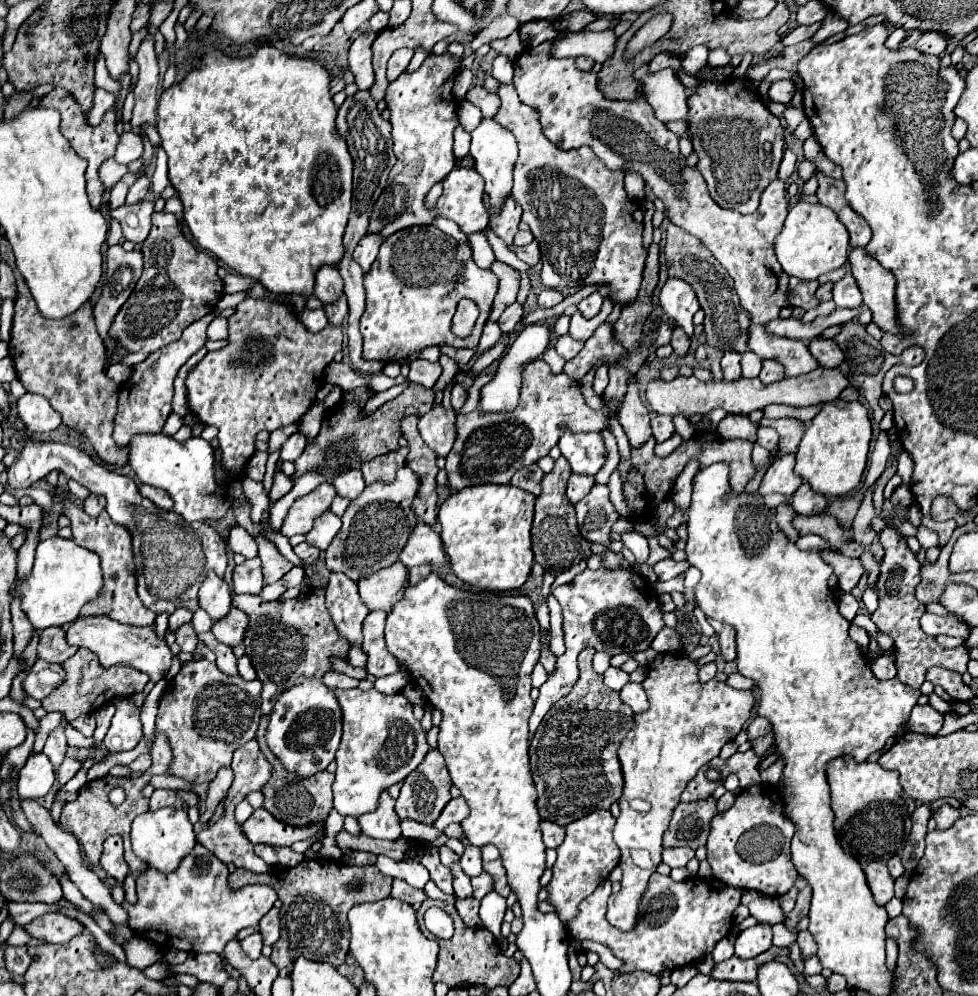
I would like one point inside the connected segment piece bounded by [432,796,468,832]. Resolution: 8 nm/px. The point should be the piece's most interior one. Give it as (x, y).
(456, 810)

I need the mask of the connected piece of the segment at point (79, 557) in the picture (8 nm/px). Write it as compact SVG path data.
M52 536L38 544L32 574L20 584L22 610L38 630L48 626L64 626L78 618L84 604L96 600L96 596L102 592L102 586L104 576L100 556L96 556L92 550L80 548L74 540Z

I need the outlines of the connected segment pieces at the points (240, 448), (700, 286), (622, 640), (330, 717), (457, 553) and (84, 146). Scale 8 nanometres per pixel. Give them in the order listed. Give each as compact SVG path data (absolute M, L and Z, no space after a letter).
M248 298L244 300L242 304L236 306L236 312L228 318L228 344L222 346L220 350L216 352L208 352L186 376L184 384L186 384L186 390L188 390L188 406L190 410L198 416L198 420L202 424L212 424L216 426L220 432L218 432L218 442L220 442L220 448L222 448L222 464L224 468L230 472L230 474L236 474L236 478L240 478L238 474L244 472L244 466L248 464L250 456L254 454L254 436L260 432L260 430L276 430L280 426L288 426L288 424L294 424L296 420L300 420L300 416L314 404L316 400L316 392L318 388L322 386L320 384L320 378L324 382L324 368L332 362L334 354L342 350L342 330L340 328L330 328L326 326L322 332L308 332L306 328L302 328L302 324L298 322L298 318L284 306L284 304L276 304L276 302L270 302L270 300L254 300L254 298Z
M670 224L668 226L668 236L666 236L666 246L664 246L664 256L666 256L666 266L668 266L668 276L680 278L688 282L700 302L700 308L704 310L704 334L706 334L706 344L714 346L722 352L748 352L748 332L750 332L750 316L740 308L740 300L734 290L734 280L730 274L720 266L720 262L714 260L712 252L698 240L692 238L686 230Z
M586 568L572 582L558 586L554 590L556 600L564 612L564 638L566 652L556 662L556 672L540 686L540 696L534 702L534 712L530 716L530 740L544 714L566 696L578 680L578 654L592 646L602 648L608 654L636 654L650 646L656 632L664 628L662 610L658 606L658 598L654 588L636 572L636 570L590 570Z
M316 678L306 680L294 688L290 688L288 692L280 694L280 698L276 700L276 706L270 714L270 722L268 722L268 730L266 730L268 746L278 756L278 760L284 764L284 768L288 772L296 772L298 776L304 776L304 778L324 770L334 760L334 754L340 744L340 736L342 736L342 712L340 712L338 700L324 686L324 682L316 680Z
M484 484L484 486L472 486L464 488L460 492L452 492L438 510L438 522L442 526L442 542L446 556L450 558L450 568L456 572L456 576L470 586L478 590L516 590L520 588L526 578L530 576L530 568L534 564L534 554L530 546L530 528L532 528L532 516L534 516L534 500L530 492L524 492L522 488L516 488L512 484L508 486L496 486L496 484Z
M54 88L52 92L48 92L46 96L42 96L42 100L38 102L40 108L56 108L62 116L62 122L60 122L60 130L64 134L64 138L72 144L74 152L78 156L82 156L86 162L88 162L88 168L86 168L86 192L88 192L88 198L90 198L90 204L98 210L100 204L102 204L102 182L98 178L98 170L102 166L104 160L112 158L114 152L116 152L116 146L118 146L118 134L114 130L114 124L116 124L116 114L114 110L108 110L104 114L104 120L98 124L98 126L88 126L84 118L83 113L81 112L81 107L74 99L72 94L63 88Z

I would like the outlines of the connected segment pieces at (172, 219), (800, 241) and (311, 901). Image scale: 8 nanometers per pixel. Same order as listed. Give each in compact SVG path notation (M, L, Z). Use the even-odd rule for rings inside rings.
M156 212L152 216L152 230L142 244L142 254L142 278L114 316L112 338L128 352L152 354L178 340L188 324L210 314L224 296L224 282L216 274L216 260L186 240L174 214Z
M798 202L788 210L784 228L780 236L776 238L776 256L782 264L782 270L788 276L796 276L800 280L816 280L822 274L828 274L828 270L838 270L836 264L840 260L840 266L848 260L848 232L842 230L844 224L840 224L838 216L822 206L822 204L808 204Z
M314 858L314 860L304 860L288 870L270 872L270 874L256 874L256 872L248 872L246 868L236 868L236 872L230 874L228 882L230 888L242 888L246 884L268 884L276 890L278 898L282 900L282 908L280 908L282 932L280 932L280 940L272 946L274 950L270 960L276 964L278 970L282 968L292 970L292 960L298 956L340 966L344 962L344 956L348 954L346 912L358 902L374 902L374 900L388 898L394 878L384 876L374 864L348 866L328 858ZM352 880L362 880L362 888L358 892L352 892L344 886Z

